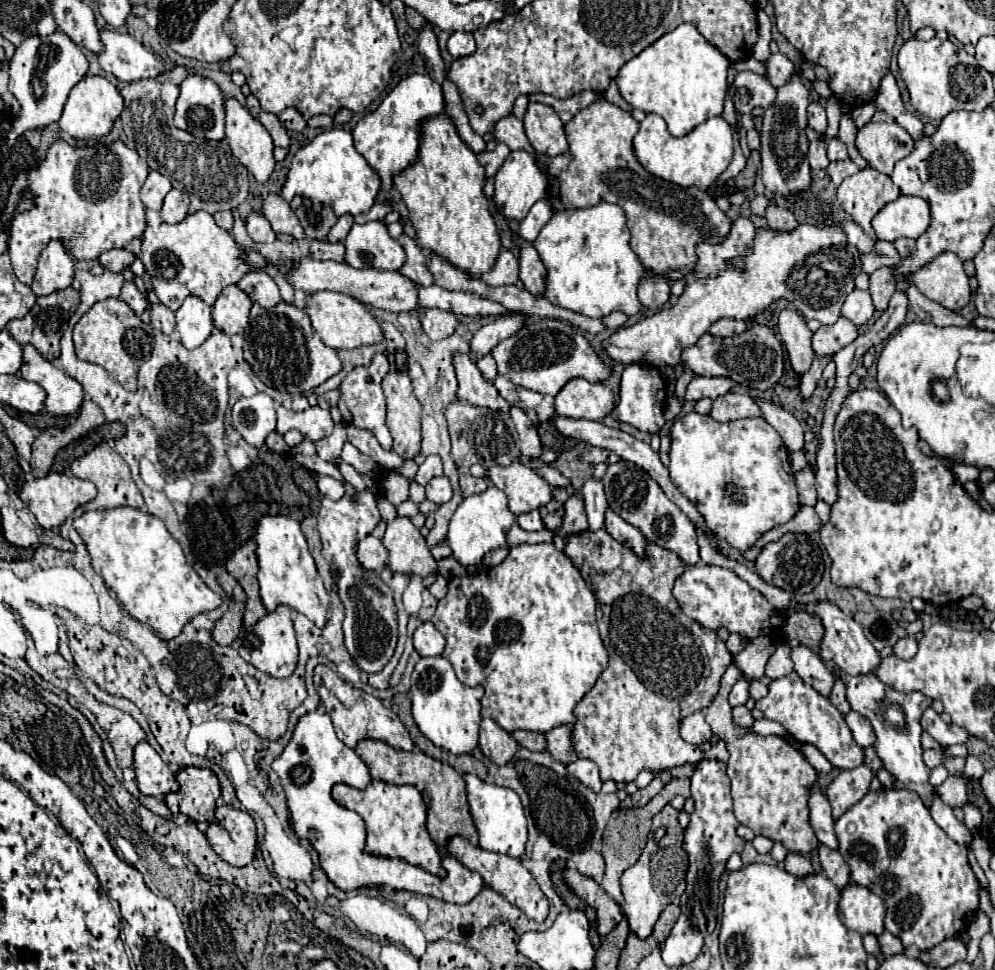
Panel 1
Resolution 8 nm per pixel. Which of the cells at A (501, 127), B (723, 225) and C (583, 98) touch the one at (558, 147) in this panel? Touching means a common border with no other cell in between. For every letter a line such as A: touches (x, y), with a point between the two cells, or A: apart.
A: touches (527, 137)
B: touches (567, 142)
C: touches (551, 108)

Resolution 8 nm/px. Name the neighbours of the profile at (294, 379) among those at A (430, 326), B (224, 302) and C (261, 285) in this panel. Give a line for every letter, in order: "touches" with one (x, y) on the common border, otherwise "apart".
A: apart
B: touches (248, 318)
C: touches (268, 308)

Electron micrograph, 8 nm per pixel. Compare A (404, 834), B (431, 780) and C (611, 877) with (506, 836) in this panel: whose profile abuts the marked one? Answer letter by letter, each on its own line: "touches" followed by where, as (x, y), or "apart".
A: apart
B: touches (469, 809)
C: apart

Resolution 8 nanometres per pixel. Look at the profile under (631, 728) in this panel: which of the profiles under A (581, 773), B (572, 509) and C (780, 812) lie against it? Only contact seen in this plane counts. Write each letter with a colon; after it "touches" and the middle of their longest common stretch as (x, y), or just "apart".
A: touches (595, 764)
B: touches (577, 533)
C: touches (718, 686)

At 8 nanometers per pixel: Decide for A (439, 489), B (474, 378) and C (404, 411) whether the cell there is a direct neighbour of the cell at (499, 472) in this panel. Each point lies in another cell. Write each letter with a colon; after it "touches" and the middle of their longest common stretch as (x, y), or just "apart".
A: apart
B: apart
C: apart

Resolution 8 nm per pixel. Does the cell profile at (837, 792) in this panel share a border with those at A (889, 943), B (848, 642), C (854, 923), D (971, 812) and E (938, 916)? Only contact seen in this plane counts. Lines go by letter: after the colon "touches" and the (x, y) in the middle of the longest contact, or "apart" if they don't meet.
A: apart
B: apart
C: apart
D: apart
E: touches (853, 805)

